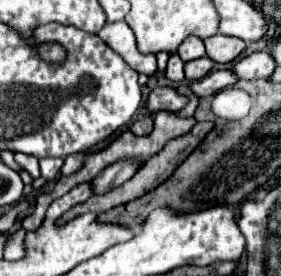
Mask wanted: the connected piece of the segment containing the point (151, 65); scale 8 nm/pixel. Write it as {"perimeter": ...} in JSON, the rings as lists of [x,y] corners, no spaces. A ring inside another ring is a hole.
{"perimeter":[[[117,21],[117,23],[107,23],[101,31],[99,37],[115,51],[123,57],[123,61],[135,69],[137,73],[145,73],[145,75],[153,75],[157,71],[157,61],[155,55],[143,55],[137,45],[135,45],[135,35],[131,31],[131,27],[125,21]]]}

